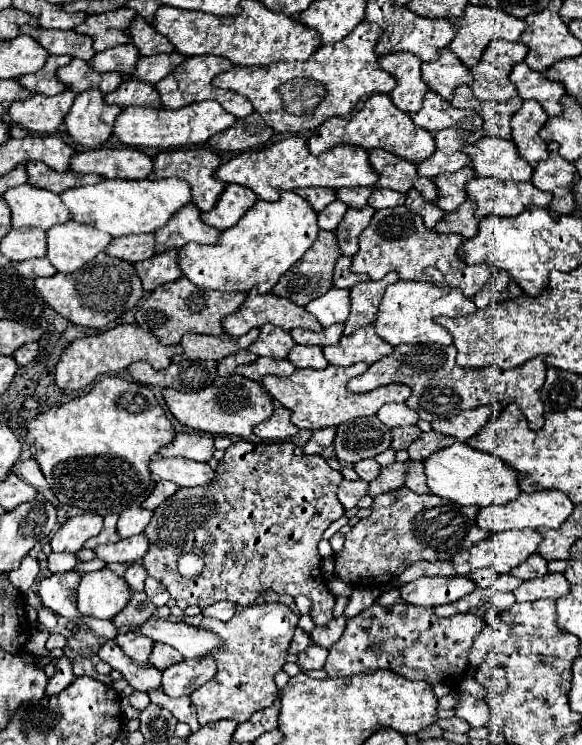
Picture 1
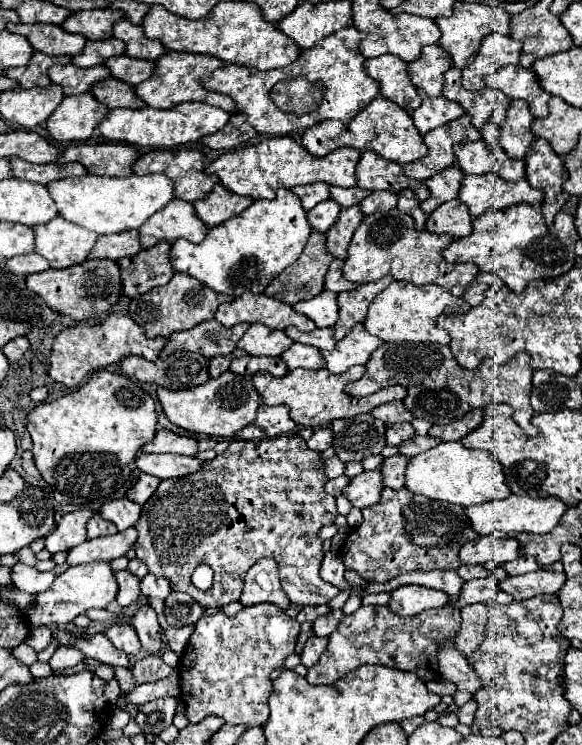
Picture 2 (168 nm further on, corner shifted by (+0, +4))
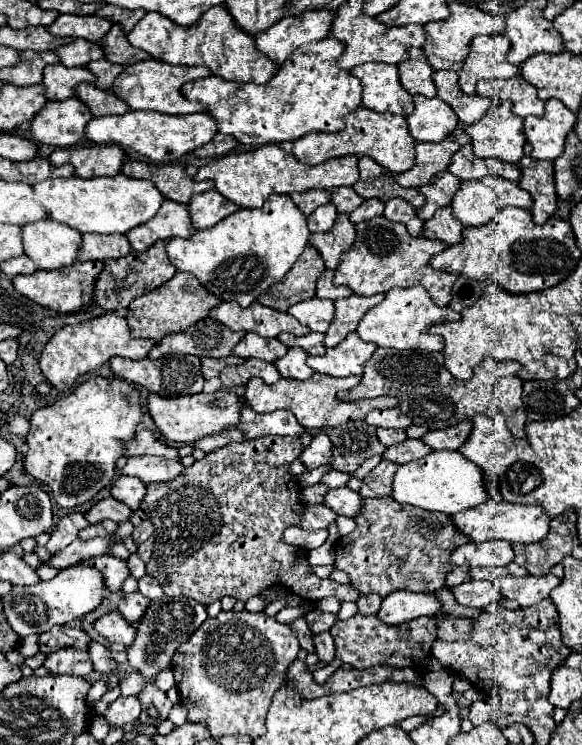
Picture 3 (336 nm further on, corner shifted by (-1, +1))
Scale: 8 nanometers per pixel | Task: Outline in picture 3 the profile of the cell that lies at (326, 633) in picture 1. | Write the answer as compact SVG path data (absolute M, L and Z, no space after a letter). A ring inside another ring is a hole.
M310 610L304 616L304 620L308 622L308 626L314 634L322 634L322 632L328 632L332 628L332 624L338 620L338 616L336 614L326 614L322 610Z

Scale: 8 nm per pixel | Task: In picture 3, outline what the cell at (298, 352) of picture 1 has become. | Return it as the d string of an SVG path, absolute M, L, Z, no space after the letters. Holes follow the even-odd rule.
M290 348L288 354L278 358L274 364L284 378L308 380L314 374L314 370L306 364L306 358L308 358L308 354L302 348Z

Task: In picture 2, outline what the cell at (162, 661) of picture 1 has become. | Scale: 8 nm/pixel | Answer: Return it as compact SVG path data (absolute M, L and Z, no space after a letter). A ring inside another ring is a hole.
M141 607L137 609L133 615L133 629L137 631L143 649L147 649L149 653L159 653L165 645L161 641L161 627L157 623L157 613L153 607Z

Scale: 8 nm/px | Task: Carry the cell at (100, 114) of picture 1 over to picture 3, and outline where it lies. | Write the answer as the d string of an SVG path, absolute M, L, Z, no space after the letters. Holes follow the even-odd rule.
M78 98L48 102L42 112L30 122L32 136L40 144L58 148L74 146L84 140L86 124L92 120L92 112Z

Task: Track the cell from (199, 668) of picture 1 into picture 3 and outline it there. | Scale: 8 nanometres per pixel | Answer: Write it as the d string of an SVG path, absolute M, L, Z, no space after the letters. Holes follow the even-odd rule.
M120 696L116 702L112 702L108 706L108 710L104 712L104 716L106 716L106 720L112 726L120 728L120 726L136 720L140 716L140 710L142 710L142 704L140 704L140 700L136 696L130 696L130 698Z

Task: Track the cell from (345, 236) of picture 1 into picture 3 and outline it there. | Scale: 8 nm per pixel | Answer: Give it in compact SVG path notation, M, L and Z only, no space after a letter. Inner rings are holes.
M338 214L332 230L310 236L310 244L320 252L326 268L336 268L340 264L340 256L352 248L354 240L356 226L350 222L348 214Z

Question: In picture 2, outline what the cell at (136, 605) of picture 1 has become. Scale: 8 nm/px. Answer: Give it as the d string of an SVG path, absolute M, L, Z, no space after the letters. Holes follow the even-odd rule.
M127 569L123 571L115 571L115 579L117 579L117 585L119 585L119 591L117 591L117 597L115 601L121 605L121 607L127 607L131 603L135 603L139 599L139 579L129 573Z

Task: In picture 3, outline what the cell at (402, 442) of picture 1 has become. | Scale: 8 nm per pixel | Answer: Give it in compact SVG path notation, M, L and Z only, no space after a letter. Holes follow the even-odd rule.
M378 428L376 434L378 434L378 438L384 446L392 446L396 442L406 440L406 430L404 428Z

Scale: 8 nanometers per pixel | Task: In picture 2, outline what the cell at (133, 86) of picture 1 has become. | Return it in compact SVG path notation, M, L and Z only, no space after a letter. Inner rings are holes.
M113 77L103 79L99 83L95 83L91 87L91 93L97 101L101 101L107 109L117 109L117 107L129 107L129 109L137 109L137 107L145 107L145 103L135 95L133 87L127 83L121 83Z

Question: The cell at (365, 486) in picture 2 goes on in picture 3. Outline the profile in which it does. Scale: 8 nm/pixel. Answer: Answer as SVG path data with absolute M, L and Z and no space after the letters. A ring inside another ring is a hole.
M342 486L342 488L328 490L328 494L324 498L324 504L330 506L336 514L356 516L362 508L362 496L360 496L360 492L354 492L348 486Z

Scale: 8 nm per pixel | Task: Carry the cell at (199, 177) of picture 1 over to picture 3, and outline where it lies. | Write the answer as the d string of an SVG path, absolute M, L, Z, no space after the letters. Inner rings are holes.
M126 162L122 174L142 180L152 180L164 198L188 204L198 192L214 188L214 182L196 182L180 164L154 164L154 162Z

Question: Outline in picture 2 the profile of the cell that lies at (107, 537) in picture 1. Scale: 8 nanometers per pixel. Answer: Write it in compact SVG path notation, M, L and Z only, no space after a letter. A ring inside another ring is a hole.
M93 515L87 523L87 537L93 539L93 537L101 537L101 535L113 535L117 533L117 527L113 527L113 523L101 519L101 515Z

